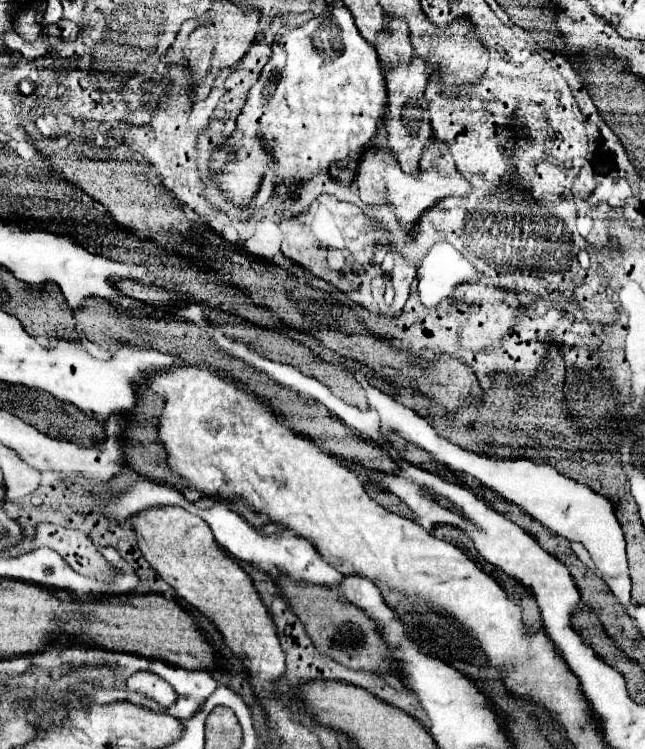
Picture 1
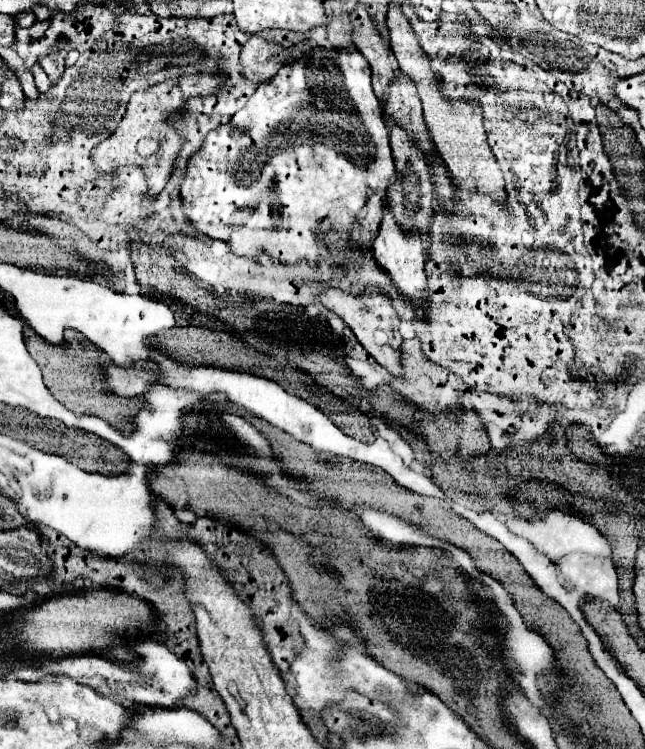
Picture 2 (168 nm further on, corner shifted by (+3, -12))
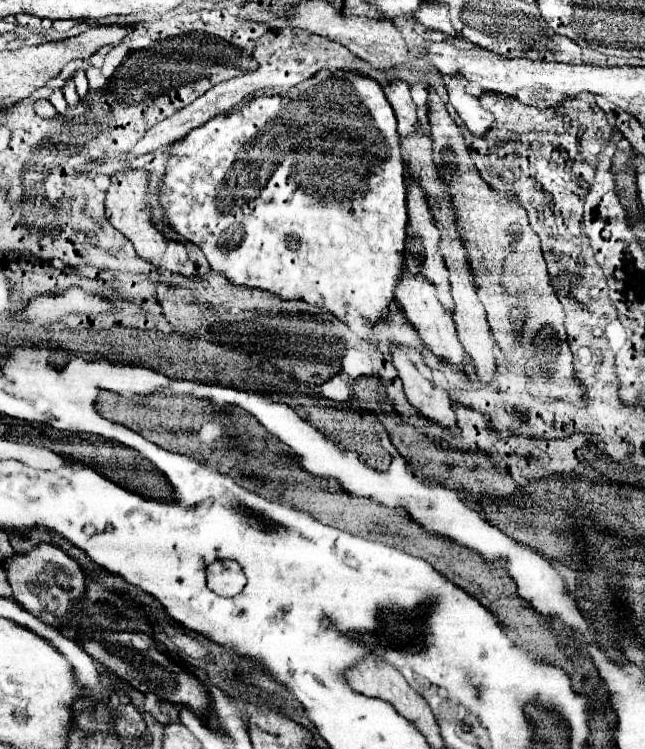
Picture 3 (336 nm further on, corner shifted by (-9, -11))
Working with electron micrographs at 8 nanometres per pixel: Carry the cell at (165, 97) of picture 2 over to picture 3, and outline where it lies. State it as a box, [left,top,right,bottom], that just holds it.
[106,168,194,276]

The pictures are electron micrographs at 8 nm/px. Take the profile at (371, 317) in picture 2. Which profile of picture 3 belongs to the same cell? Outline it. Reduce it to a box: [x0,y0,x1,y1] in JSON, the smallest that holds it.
[390,344,456,428]

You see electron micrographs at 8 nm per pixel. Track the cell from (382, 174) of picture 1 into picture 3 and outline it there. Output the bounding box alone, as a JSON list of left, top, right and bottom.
[396,266,464,370]

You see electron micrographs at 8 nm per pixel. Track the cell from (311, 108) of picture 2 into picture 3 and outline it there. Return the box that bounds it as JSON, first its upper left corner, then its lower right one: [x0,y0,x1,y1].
[162,70,406,340]

